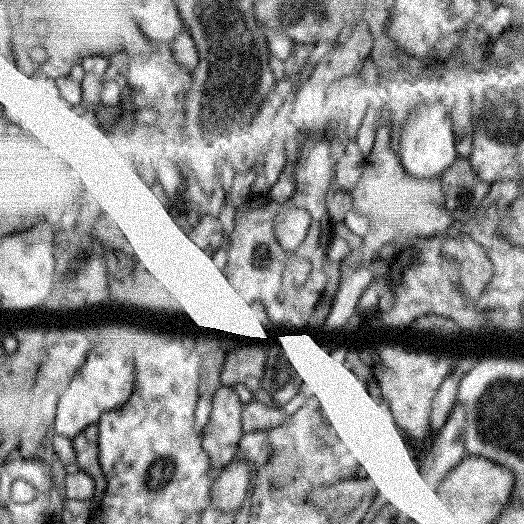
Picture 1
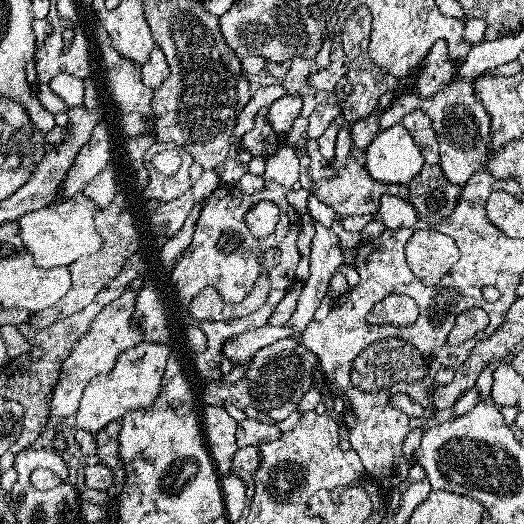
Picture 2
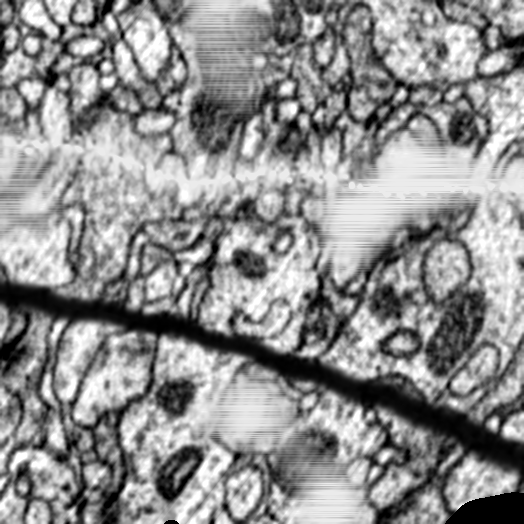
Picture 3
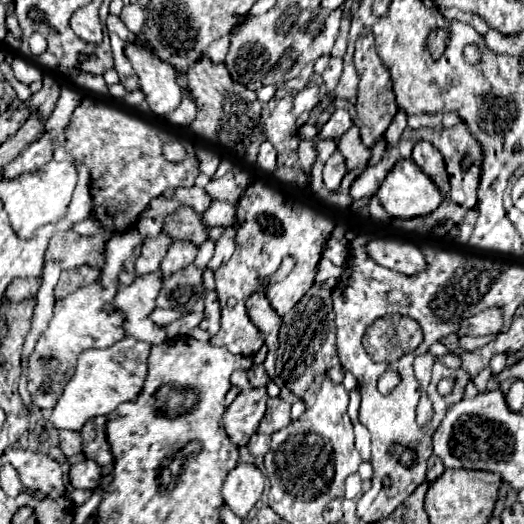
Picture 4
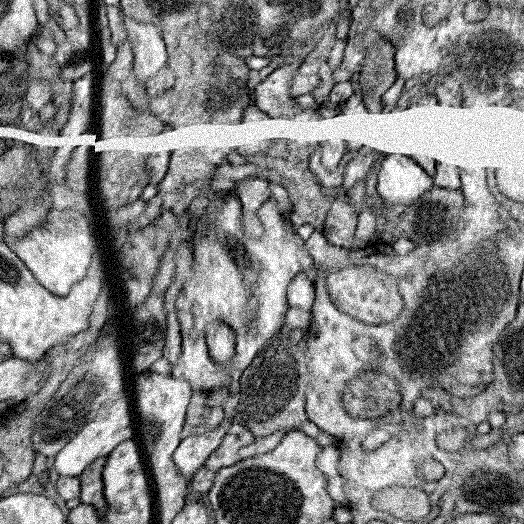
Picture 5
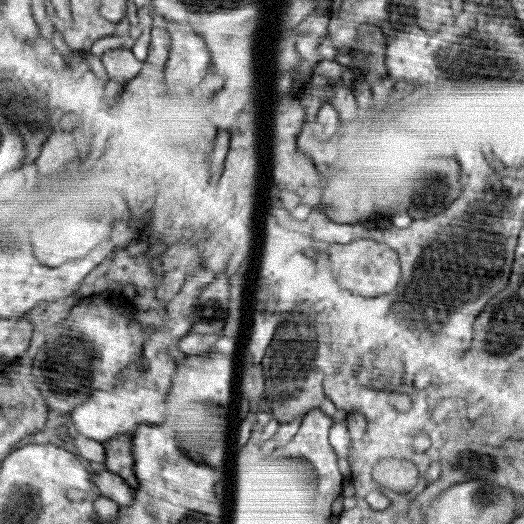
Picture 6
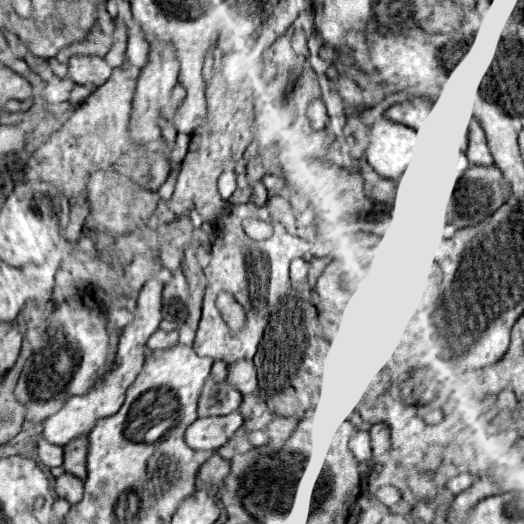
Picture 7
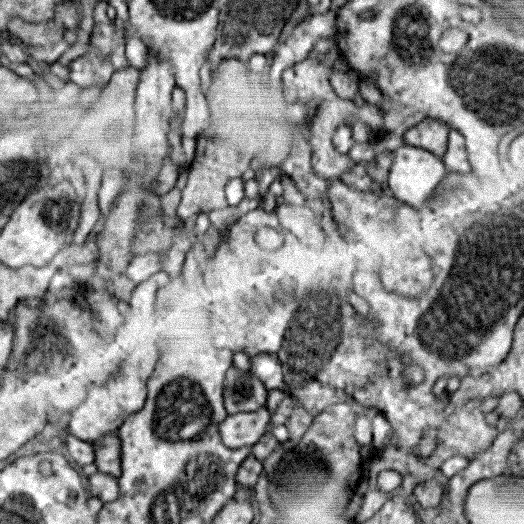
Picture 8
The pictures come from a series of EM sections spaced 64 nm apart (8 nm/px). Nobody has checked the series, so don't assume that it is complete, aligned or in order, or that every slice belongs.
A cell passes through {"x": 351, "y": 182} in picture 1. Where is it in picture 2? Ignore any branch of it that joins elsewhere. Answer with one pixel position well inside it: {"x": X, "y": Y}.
{"x": 319, "y": 168}

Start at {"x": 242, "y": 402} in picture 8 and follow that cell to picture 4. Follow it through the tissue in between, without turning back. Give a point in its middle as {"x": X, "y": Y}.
{"x": 257, "y": 376}

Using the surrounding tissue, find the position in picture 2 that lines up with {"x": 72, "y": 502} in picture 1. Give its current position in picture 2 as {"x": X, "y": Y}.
{"x": 91, "y": 492}

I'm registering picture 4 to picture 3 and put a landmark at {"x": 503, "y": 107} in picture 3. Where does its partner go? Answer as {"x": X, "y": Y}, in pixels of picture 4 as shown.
{"x": 504, "y": 127}

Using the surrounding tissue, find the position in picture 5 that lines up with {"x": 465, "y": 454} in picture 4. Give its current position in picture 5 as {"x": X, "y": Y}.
{"x": 477, "y": 500}

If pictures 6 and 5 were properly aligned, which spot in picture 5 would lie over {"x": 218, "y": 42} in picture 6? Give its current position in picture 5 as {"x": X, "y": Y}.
{"x": 173, "y": 45}

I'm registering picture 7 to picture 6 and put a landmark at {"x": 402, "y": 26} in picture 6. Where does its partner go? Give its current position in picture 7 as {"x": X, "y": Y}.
{"x": 392, "y": 23}

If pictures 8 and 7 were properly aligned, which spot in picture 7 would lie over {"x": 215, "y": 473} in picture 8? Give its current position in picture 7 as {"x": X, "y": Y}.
{"x": 174, "y": 472}

